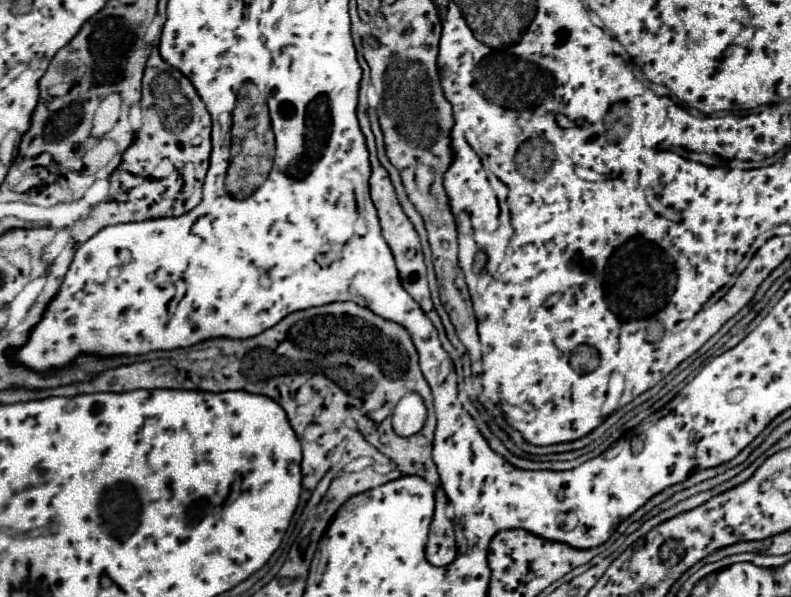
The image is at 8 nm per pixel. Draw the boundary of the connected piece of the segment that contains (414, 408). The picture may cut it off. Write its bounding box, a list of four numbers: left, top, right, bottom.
[393,393,425,437]

